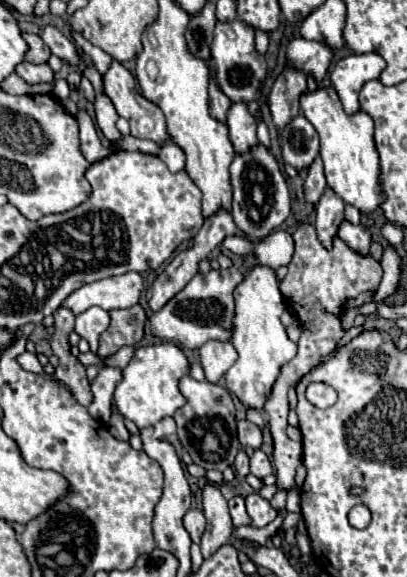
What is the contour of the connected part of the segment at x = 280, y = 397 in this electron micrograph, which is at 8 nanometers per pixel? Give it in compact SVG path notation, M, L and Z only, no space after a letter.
M301 224L295 234L295 254L289 262L289 272L281 280L281 294L287 302L287 306L297 314L301 322L301 338L297 342L297 354L293 360L281 366L281 372L271 388L271 394L265 400L263 414L267 418L267 426L273 436L273 462L277 468L277 486L289 490L295 484L295 468L301 464L301 444L295 444L285 434L287 428L287 392L291 386L295 386L309 370L313 370L323 356L327 356L339 340L345 336L345 328L341 324L343 310L349 302L349 298L357 298L363 292L375 292L383 270L381 264L371 254L359 254L353 248L349 248L339 236L333 238L331 248L325 248L315 232L313 224Z

